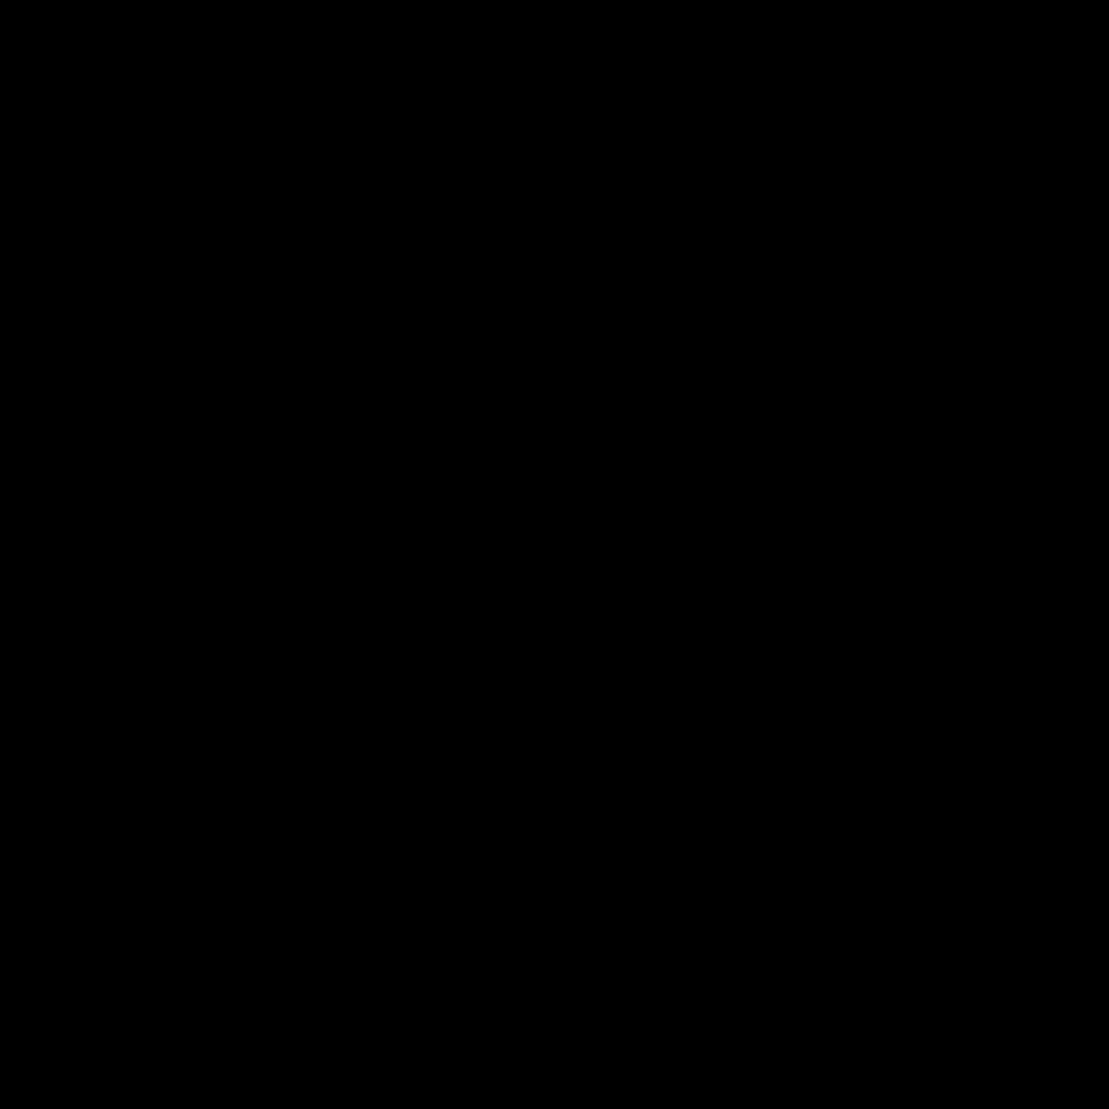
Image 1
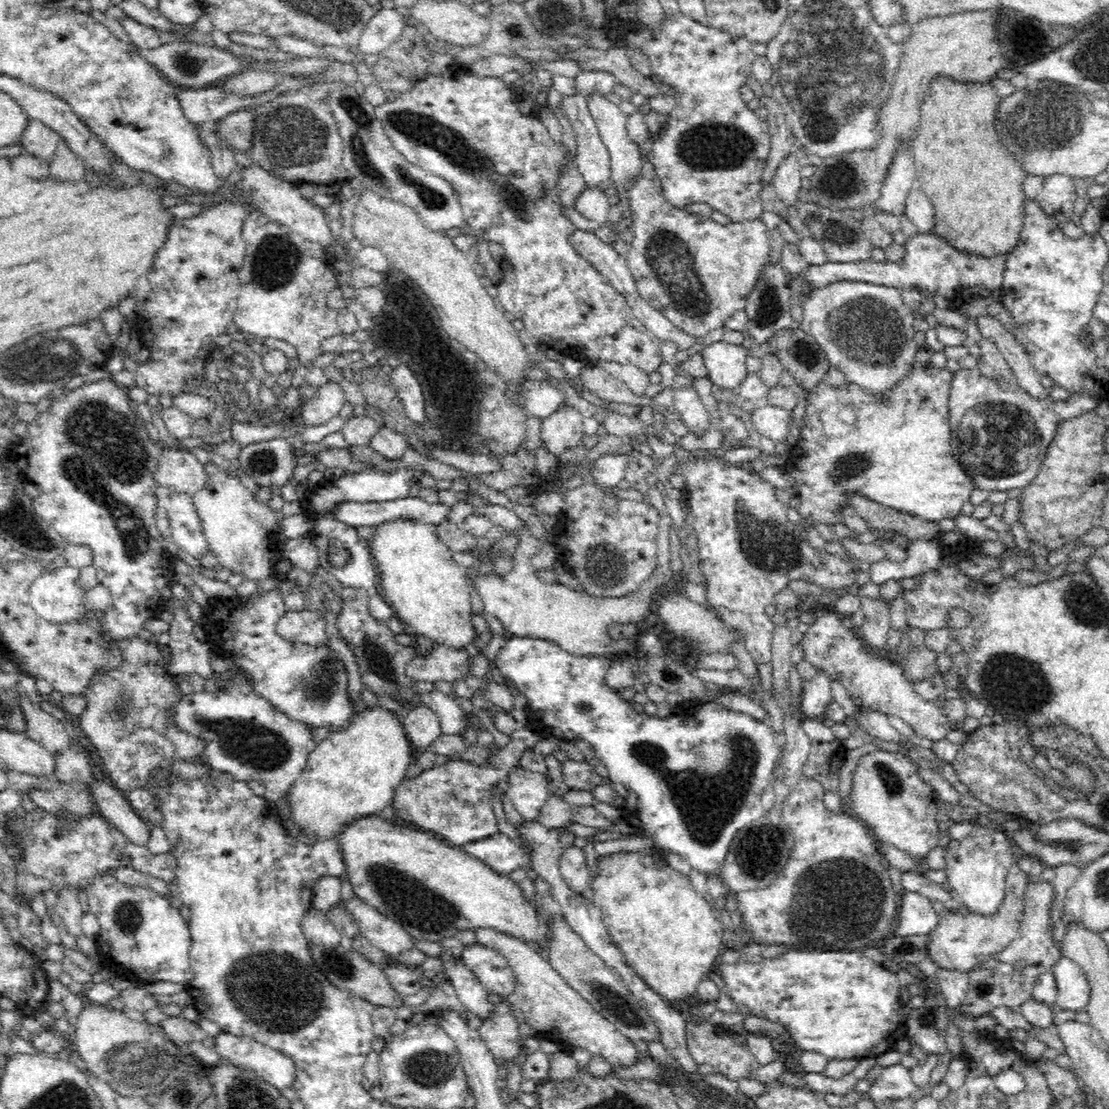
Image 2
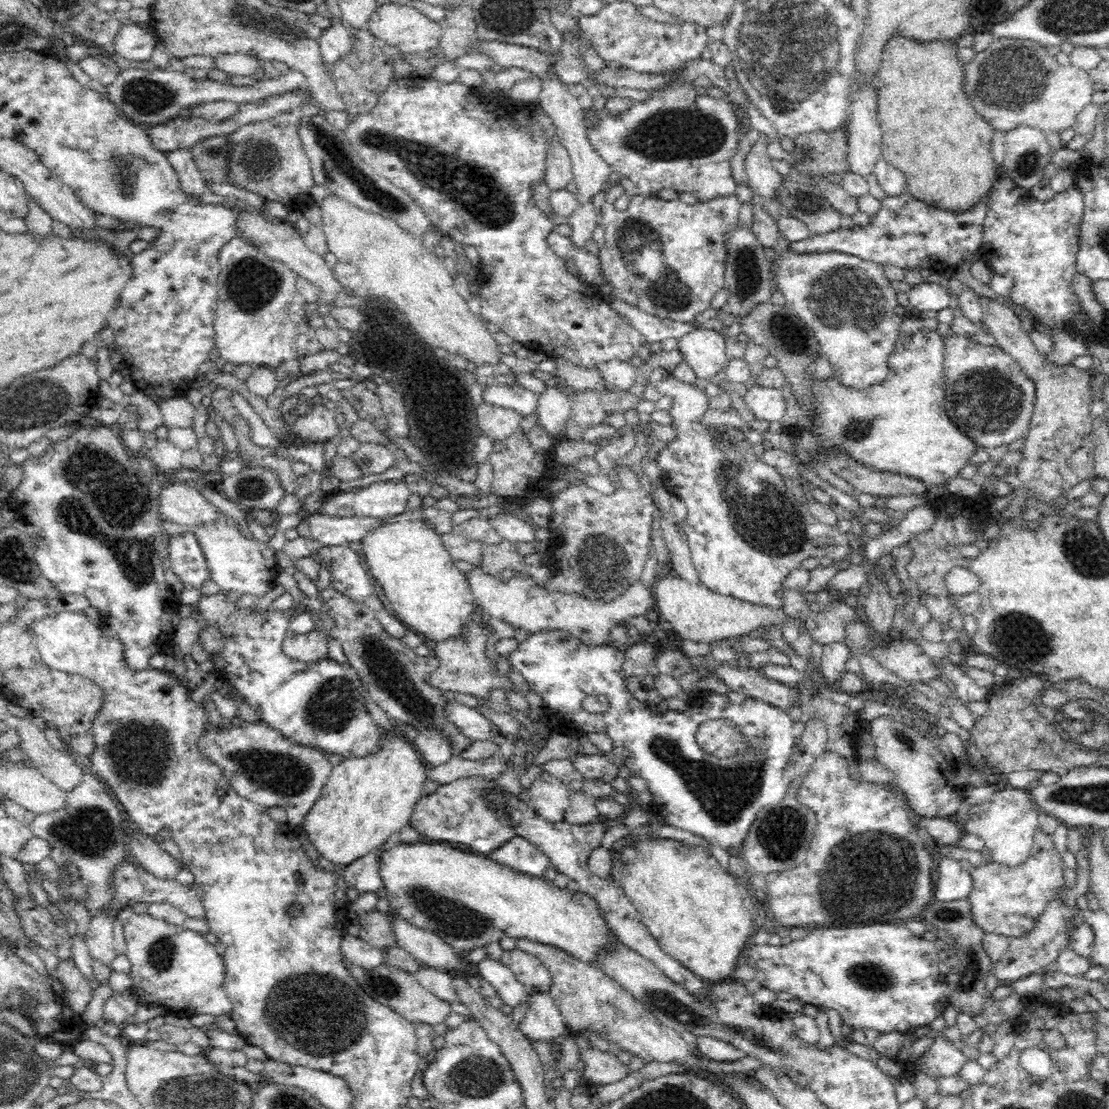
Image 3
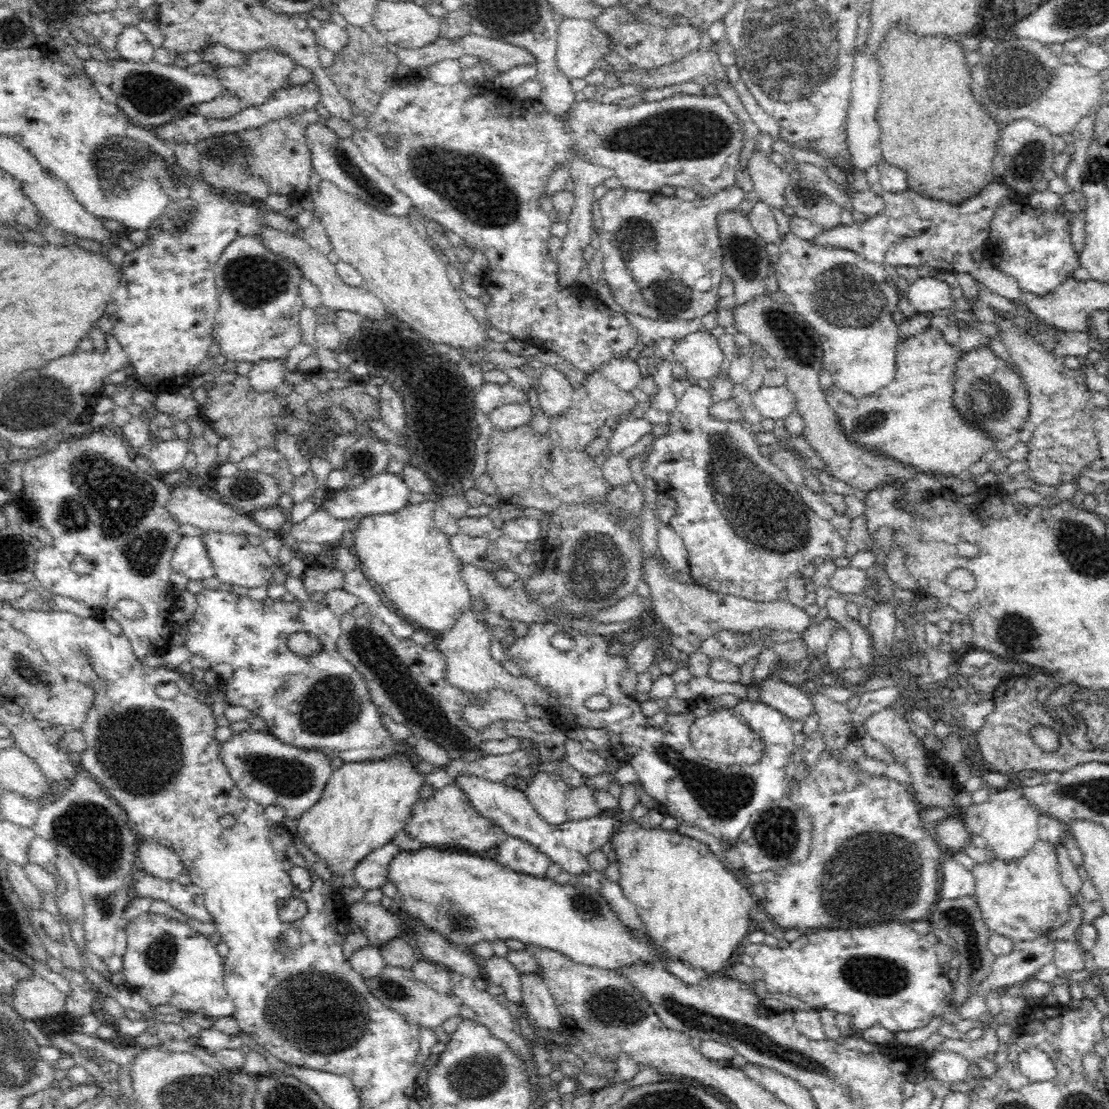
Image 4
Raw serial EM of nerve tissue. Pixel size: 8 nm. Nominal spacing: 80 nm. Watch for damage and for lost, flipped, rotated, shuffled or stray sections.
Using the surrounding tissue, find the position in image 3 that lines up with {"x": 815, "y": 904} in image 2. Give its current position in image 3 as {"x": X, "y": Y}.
{"x": 845, "y": 880}

